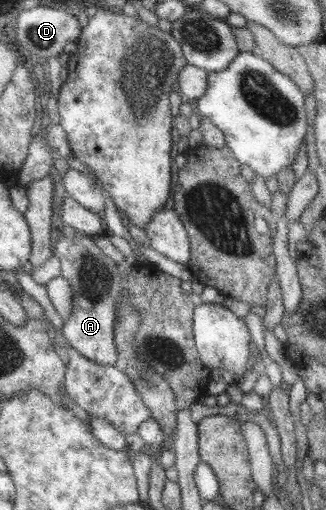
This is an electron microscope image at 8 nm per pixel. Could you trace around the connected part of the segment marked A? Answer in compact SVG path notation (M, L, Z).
M78 235L60 238L54 243L53 256L58 259L60 276L68 280L72 291L72 310L60 331L68 345L82 357L98 365L112 365L117 351L114 344L115 301L121 292L119 265L93 243L93 237Z

